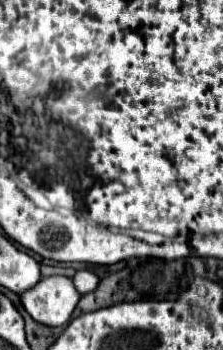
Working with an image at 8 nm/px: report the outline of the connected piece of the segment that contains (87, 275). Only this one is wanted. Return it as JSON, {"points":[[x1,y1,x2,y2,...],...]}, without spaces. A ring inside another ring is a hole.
{"points":[[77,271,73,277,73,285,81,295,93,291,97,287,97,283,99,283,99,277,93,275,91,271]]}

